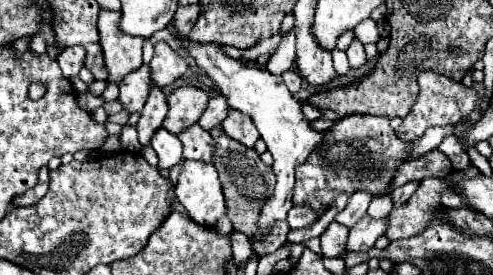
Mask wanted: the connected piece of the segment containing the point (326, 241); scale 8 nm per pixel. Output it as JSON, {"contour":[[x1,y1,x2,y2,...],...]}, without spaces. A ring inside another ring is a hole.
{"contour":[[331,222,329,228,321,234,321,252,323,256,341,256,345,252,347,242,347,228,339,226,337,222]]}

